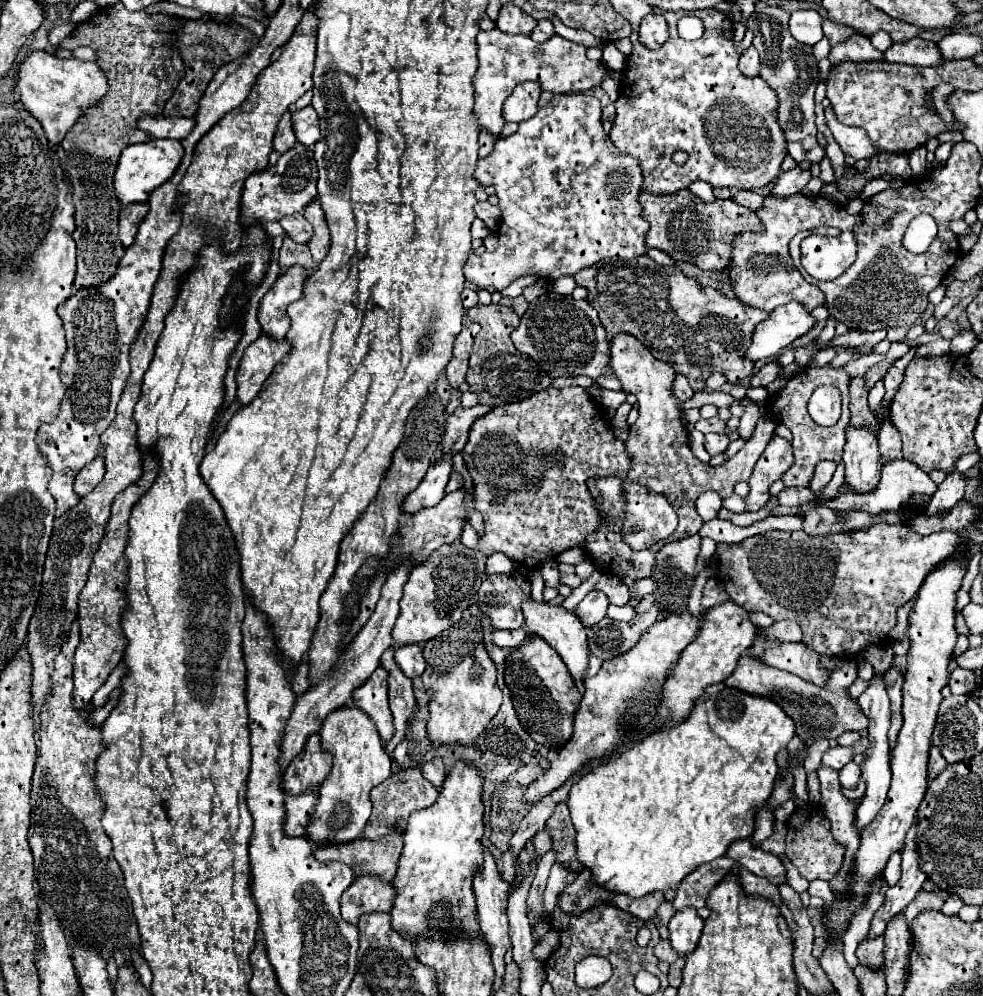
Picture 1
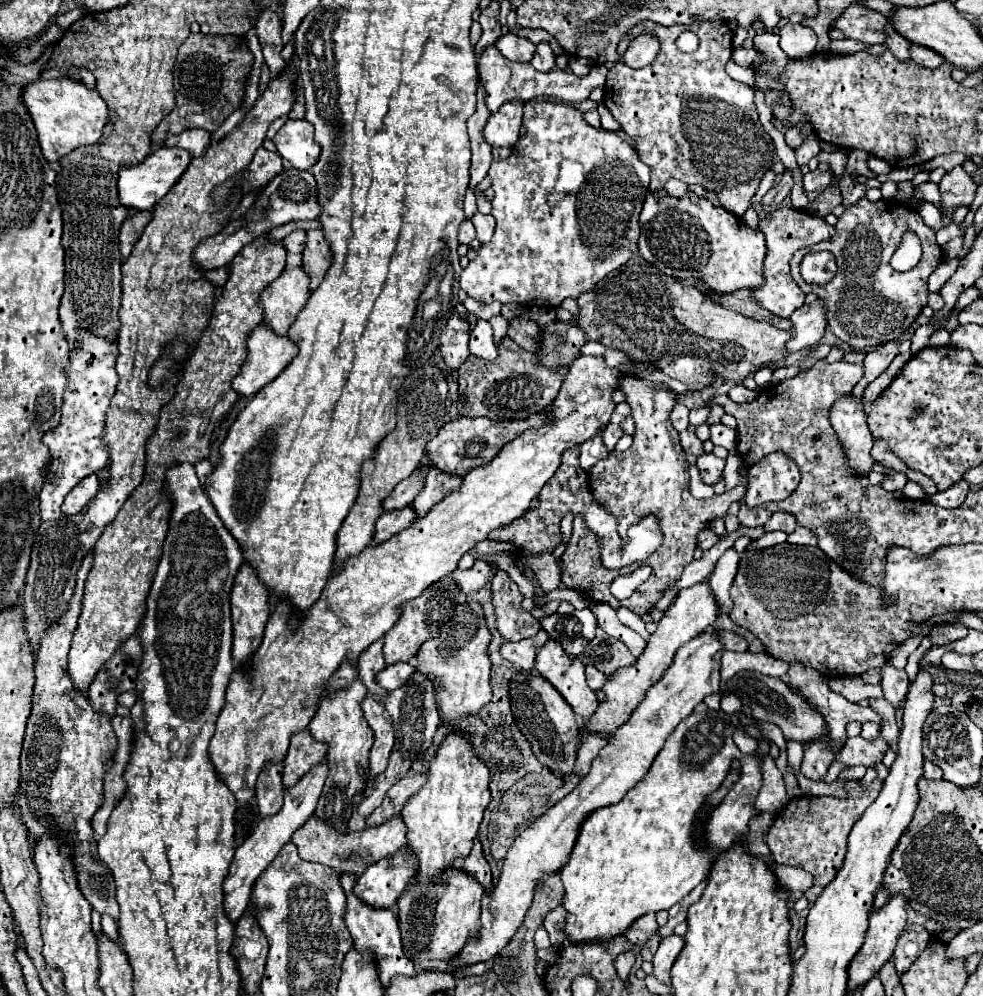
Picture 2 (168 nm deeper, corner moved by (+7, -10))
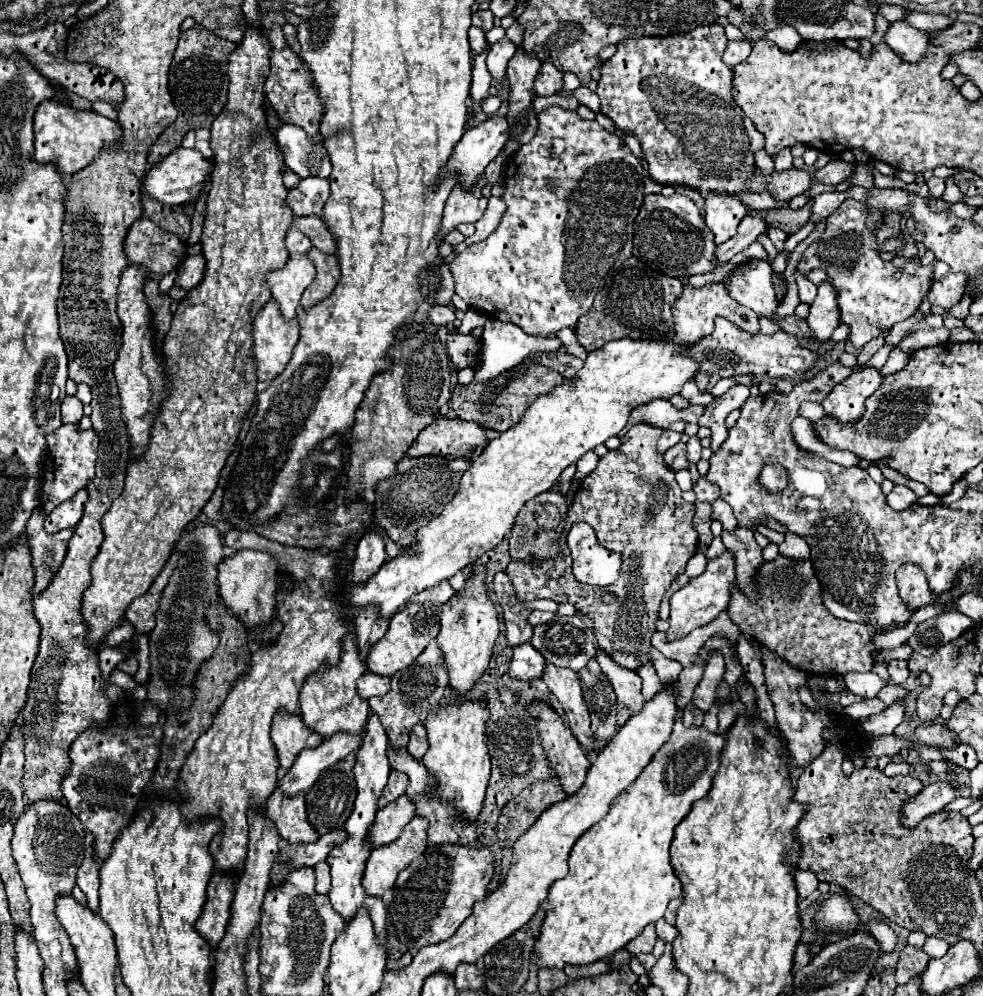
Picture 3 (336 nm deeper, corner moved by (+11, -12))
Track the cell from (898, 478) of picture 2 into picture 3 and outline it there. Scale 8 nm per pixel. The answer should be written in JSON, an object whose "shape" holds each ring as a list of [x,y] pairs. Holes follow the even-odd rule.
{"shape":[[[891,490],[891,492],[887,494],[887,502],[889,502],[893,508],[901,510],[901,508],[907,508],[909,504],[915,504],[915,502],[917,502],[917,496],[915,496],[911,490]]]}

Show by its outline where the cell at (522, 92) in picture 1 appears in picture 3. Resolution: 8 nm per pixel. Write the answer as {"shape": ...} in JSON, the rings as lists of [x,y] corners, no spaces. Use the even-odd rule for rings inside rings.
{"shape":[[[501,114],[489,116],[475,128],[469,128],[453,150],[449,168],[457,172],[457,180],[471,190],[473,182],[483,174],[485,166],[503,150],[509,140],[509,124]]]}

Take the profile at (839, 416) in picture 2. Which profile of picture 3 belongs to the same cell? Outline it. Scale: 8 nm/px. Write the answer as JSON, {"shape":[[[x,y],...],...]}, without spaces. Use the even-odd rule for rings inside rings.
{"shape":[[[875,368],[853,372],[823,400],[823,408],[839,424],[855,424],[865,414],[865,400],[879,388],[881,374]]]}

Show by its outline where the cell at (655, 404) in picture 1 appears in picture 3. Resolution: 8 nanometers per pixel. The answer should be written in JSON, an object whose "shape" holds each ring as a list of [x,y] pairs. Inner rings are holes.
{"shape":[[[645,422],[635,424],[623,436],[623,444],[599,460],[597,468],[581,482],[581,488],[575,494],[573,506],[567,512],[565,530],[559,538],[561,554],[555,560],[549,560],[539,566],[529,566],[525,562],[511,562],[505,570],[505,572],[509,572],[509,578],[515,588],[515,596],[521,602],[525,602],[525,600],[533,602],[539,598],[549,598],[555,602],[571,602],[579,612],[585,612],[587,616],[591,616],[595,622],[597,644],[601,648],[605,648],[605,652],[609,652],[613,656],[613,660],[617,660],[617,664],[631,668],[631,670],[649,662],[649,646],[651,646],[649,640],[651,640],[651,634],[655,632],[659,602],[661,602],[665,590],[671,586],[671,582],[679,574],[685,572],[687,560],[697,550],[697,530],[693,528],[695,506],[687,504],[681,498],[681,488],[675,480],[675,470],[669,468],[663,460],[663,454],[657,452],[657,440],[661,438],[661,434],[663,434],[663,430],[657,426],[651,426]],[[577,520],[589,522],[595,528],[599,542],[615,552],[621,552],[621,556],[623,556],[623,572],[621,572],[619,580],[615,584],[611,584],[609,588],[593,588],[589,584],[577,582],[577,578],[571,572],[571,554],[569,554],[565,536],[567,536],[569,528],[573,526],[573,522],[577,522]],[[603,592],[617,594],[617,602],[603,604],[601,602]]]}

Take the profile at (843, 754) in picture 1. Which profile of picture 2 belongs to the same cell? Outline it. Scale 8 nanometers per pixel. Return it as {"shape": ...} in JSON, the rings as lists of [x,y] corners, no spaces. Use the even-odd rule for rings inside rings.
{"shape":[[[855,736],[855,738],[847,740],[847,744],[839,752],[837,760],[847,766],[863,764],[869,768],[873,764],[879,764],[887,750],[889,750],[889,744],[883,736],[879,736],[877,740],[865,740],[861,736]]]}

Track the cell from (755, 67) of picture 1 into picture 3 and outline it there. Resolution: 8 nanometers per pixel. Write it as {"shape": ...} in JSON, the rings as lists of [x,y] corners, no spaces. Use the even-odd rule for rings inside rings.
{"shape":[[[735,40],[735,42],[729,42],[727,44],[727,50],[723,54],[723,62],[729,66],[729,68],[735,68],[737,64],[741,64],[751,52],[751,42],[743,42],[743,40]]]}

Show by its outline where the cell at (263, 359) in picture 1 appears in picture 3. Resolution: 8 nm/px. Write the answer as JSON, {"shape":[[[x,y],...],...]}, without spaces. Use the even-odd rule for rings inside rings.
{"shape":[[[267,302],[253,322],[253,362],[257,380],[277,378],[291,360],[299,340],[297,320],[281,320],[277,304]]]}

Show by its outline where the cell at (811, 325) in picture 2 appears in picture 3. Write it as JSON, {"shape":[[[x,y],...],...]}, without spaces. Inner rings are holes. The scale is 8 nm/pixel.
{"shape":[[[823,282],[815,302],[811,304],[807,326],[813,332],[813,340],[827,342],[839,324],[841,322],[837,320],[837,296],[833,296],[833,284]]]}

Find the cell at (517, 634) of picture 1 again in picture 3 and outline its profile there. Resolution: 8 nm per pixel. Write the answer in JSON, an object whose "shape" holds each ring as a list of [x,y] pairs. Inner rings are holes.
{"shape":[[[529,642],[513,648],[513,656],[509,662],[509,674],[517,680],[533,680],[541,678],[545,668],[545,660],[541,652],[537,652]]]}

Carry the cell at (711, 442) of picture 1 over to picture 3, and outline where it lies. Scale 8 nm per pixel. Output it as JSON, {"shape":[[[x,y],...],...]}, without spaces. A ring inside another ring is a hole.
{"shape":[[[705,474],[699,476],[699,480],[693,486],[693,492],[697,494],[697,500],[705,500],[705,502],[713,502],[715,498],[719,498],[717,484],[713,484],[711,480],[707,480]]]}

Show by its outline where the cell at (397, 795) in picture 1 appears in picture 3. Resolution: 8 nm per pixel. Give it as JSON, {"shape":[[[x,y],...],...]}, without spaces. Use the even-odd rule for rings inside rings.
{"shape":[[[391,770],[391,774],[389,774],[389,782],[387,782],[387,786],[383,788],[383,794],[381,794],[379,802],[377,802],[377,804],[379,804],[379,810],[385,808],[389,802],[397,800],[399,796],[403,796],[407,786],[409,786],[409,778],[407,778],[403,772]]]}

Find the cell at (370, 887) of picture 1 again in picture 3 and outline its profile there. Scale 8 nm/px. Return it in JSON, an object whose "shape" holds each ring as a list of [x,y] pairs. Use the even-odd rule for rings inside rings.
{"shape":[[[415,816],[393,844],[371,852],[361,880],[365,892],[369,896],[383,896],[393,888],[399,872],[405,870],[417,856],[421,856],[425,848],[425,820],[417,820]]]}

